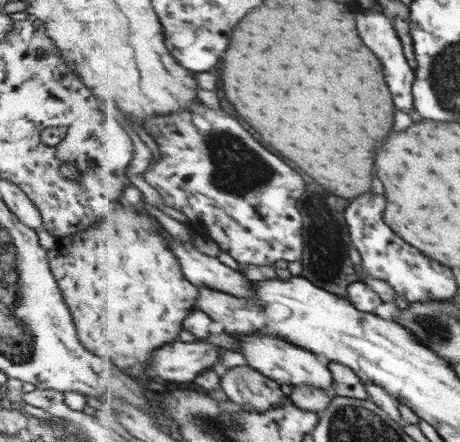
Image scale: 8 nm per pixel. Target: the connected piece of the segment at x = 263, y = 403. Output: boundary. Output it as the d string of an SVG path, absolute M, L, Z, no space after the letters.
M248 364L223 370L221 383L229 399L247 410L264 412L282 406L287 399L278 381L263 375Z

